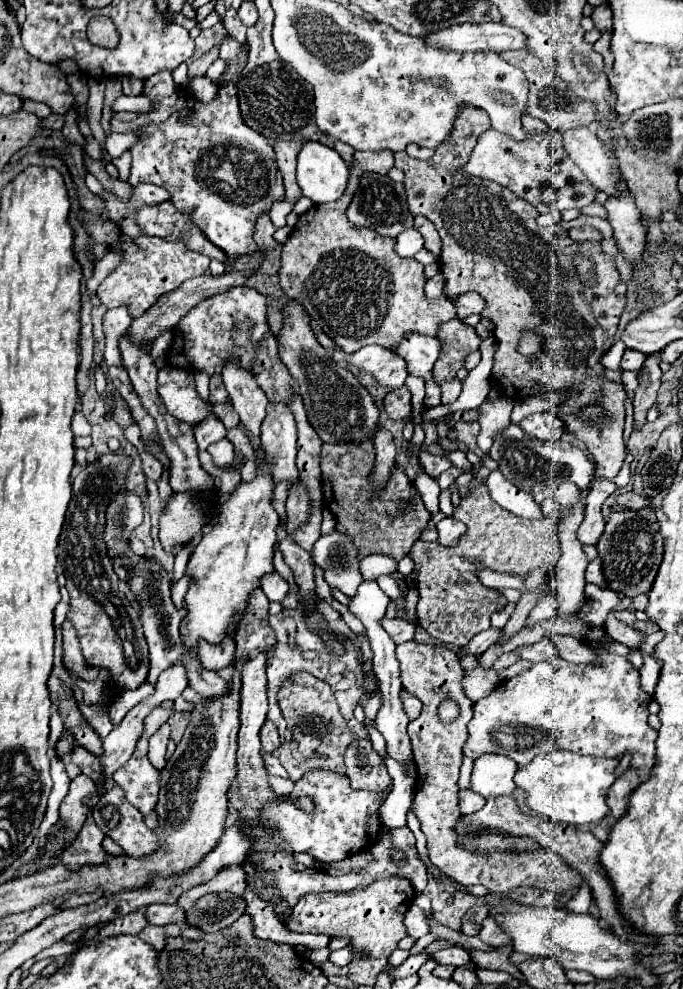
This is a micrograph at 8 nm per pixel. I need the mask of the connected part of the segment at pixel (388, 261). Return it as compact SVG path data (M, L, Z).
M374 150L374 152L354 152L356 164L350 168L350 182L340 200L330 204L316 204L308 212L304 212L294 226L288 242L282 248L282 268L280 268L280 286L290 298L298 298L324 334L328 334L340 348L346 352L356 352L362 346L378 344L384 348L396 348L404 334L414 330L418 334L438 336L440 324L456 318L456 308L448 298L426 300L424 296L424 266L414 258L400 258L394 252L394 242L386 242L378 238L378 234L370 232L370 228L354 228L346 218L346 208L358 188L358 176L364 170L376 174L388 174L394 166L394 154L390 150Z

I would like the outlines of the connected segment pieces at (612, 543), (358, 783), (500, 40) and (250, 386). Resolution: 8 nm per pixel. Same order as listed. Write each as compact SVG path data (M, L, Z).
M612 510L596 548L602 556L602 574L606 578L608 588L624 596L650 592L654 576L664 556L662 536L658 532L656 516L652 510Z
M370 738L354 740L350 748L346 748L344 762L352 788L366 788L376 792L392 788L392 778L388 776L382 756L372 748Z
M500 22L484 24L456 24L432 32L422 38L426 46L446 50L446 52L508 52L526 48L526 38L516 28L504 26Z
M236 362L226 364L224 368L224 386L232 398L234 410L240 416L240 422L246 426L246 430L252 436L260 436L260 426L266 418L268 398L258 388L252 372L240 370Z

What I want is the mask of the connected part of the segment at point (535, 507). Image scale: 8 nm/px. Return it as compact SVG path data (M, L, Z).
M498 470L490 472L486 486L490 490L490 496L504 510L510 510L522 518L540 518L542 516L540 504L534 502L532 494L528 490L518 488L518 486L510 486L508 480L502 476L502 472L498 472Z

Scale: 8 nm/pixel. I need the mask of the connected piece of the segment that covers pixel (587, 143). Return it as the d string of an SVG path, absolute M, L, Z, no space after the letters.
M582 126L576 130L562 130L560 134L566 154L578 164L582 172L586 172L588 180L606 194L614 194L616 178L612 178L612 166L616 166L616 160L610 160L606 156L606 150L598 136Z

